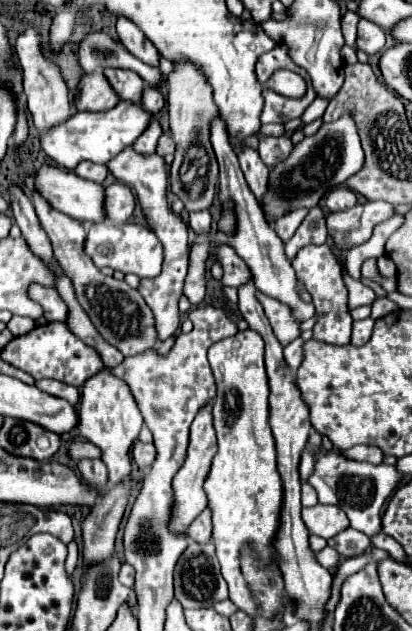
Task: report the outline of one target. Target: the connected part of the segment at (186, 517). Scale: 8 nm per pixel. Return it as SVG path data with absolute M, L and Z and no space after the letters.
M209 402L209 406L205 406L197 412L197 418L191 424L191 440L189 440L187 458L185 458L185 464L181 466L181 470L177 472L177 476L173 478L175 506L173 506L173 514L171 514L171 522L169 522L169 528L173 532L185 532L189 528L189 524L207 508L203 482L211 470L211 460L213 460L215 452L217 452L217 440L215 440L213 414L211 414L211 402Z

